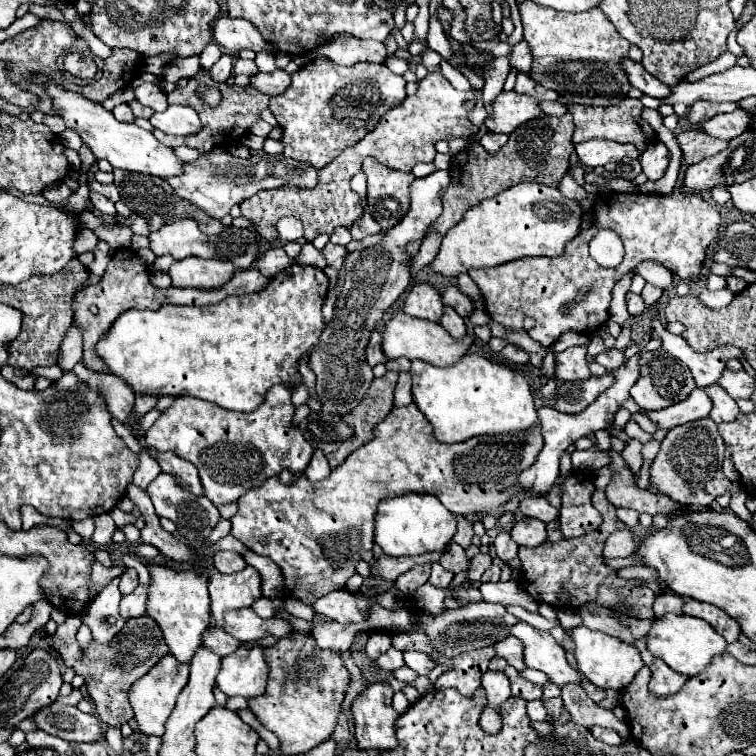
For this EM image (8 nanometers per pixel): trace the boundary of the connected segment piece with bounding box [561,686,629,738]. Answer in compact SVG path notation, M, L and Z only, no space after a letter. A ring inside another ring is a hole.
M565 686L561 690L561 698L565 702L567 712L571 714L571 720L577 724L583 724L585 728L593 726L607 726L613 728L621 738L629 736L629 726L613 716L611 710L597 706L581 686Z

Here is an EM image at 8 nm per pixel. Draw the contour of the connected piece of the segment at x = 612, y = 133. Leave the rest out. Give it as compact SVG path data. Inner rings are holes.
M625 98L619 106L609 106L609 108L597 108L597 106L581 106L581 104L567 104L567 110L573 114L575 122L575 134L573 142L583 142L587 138L607 138L613 142L629 142L635 144L639 152L645 152L649 142L657 138L655 130L641 118L643 104L635 98Z

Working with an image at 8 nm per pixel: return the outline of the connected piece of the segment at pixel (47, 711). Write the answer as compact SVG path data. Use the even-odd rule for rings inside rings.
M53 702L43 710L37 710L33 716L37 730L43 730L51 736L69 740L69 742L99 742L103 736L101 720L93 714L81 712L77 706Z

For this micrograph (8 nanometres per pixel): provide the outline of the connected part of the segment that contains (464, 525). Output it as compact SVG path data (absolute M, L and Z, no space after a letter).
M457 516L457 518L459 518L459 524L457 524L457 532L455 532L455 536L453 536L453 542L467 550L467 548L471 546L473 528L471 528L471 522L469 522L465 516Z

